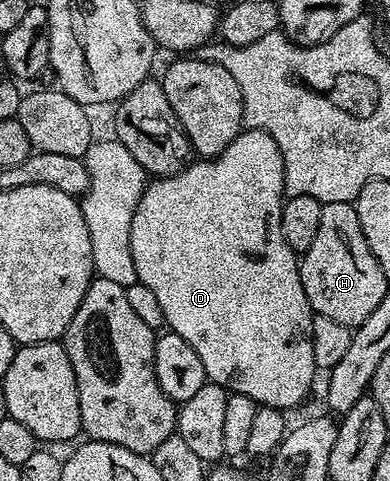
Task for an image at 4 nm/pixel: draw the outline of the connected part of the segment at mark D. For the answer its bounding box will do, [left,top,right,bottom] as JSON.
[131,128,319,410]

